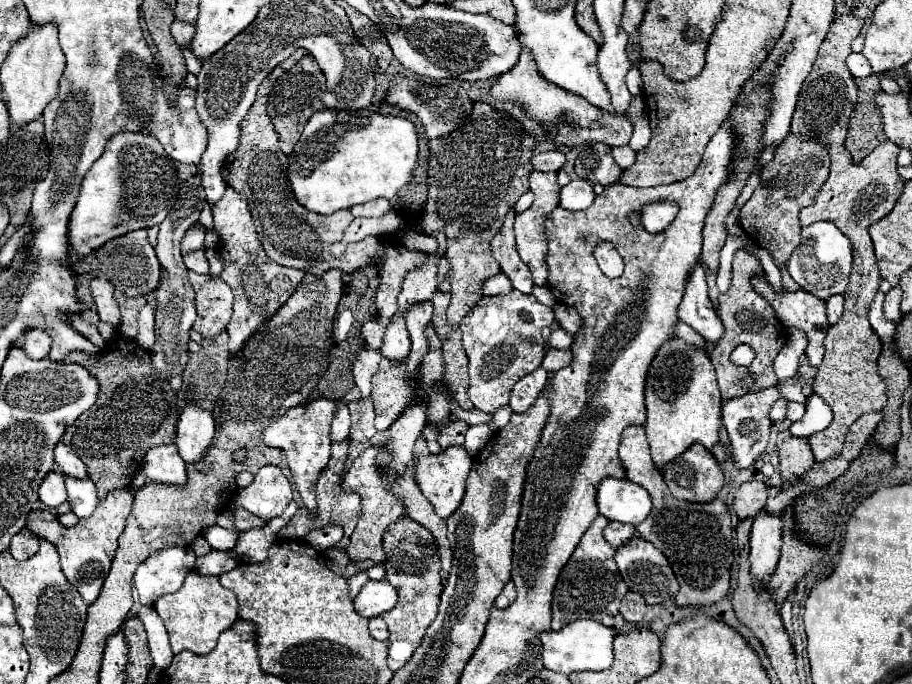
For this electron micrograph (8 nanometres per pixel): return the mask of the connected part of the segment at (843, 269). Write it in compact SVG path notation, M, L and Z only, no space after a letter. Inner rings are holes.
M814 222L802 228L802 244L792 252L786 262L788 274L802 290L814 294L820 300L830 298L832 294L842 294L848 286L850 270L852 270L852 248L850 240L830 222Z

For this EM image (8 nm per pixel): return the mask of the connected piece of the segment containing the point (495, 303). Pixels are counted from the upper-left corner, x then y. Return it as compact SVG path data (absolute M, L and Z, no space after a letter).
M512 290L506 296L484 296L480 302L470 310L468 316L460 322L462 328L462 346L468 356L468 398L474 404L474 408L492 414L502 406L508 406L510 392L514 384L534 372L542 364L542 328L554 324L554 312L552 308L540 304L532 294L522 294L518 290Z

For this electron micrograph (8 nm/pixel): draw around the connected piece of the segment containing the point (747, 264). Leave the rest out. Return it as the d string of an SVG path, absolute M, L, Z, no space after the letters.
M746 250L738 252L732 262L732 284L730 284L728 292L720 294L720 298L718 298L718 302L720 302L718 316L724 324L724 336L710 352L710 360L714 364L716 376L718 376L718 386L720 386L724 402L740 396L740 366L730 362L730 354L736 346L748 344L754 348L754 360L748 366L748 372L754 376L754 392L758 392L758 390L764 390L764 388L770 388L776 384L778 378L772 370L772 362L778 356L778 352L782 350L784 342L788 340L788 328L778 322L770 304L752 290L750 278L754 274L762 274L760 262L754 256L750 256Z

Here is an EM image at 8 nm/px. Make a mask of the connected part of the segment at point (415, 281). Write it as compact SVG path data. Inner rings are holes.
M432 232L432 236L438 240L438 252L428 254L428 260L420 268L406 274L404 284L402 284L402 292L398 296L398 308L402 312L406 312L416 302L430 300L436 286L438 286L438 280L436 280L438 260L444 258L444 254L446 254L446 234L444 232Z

